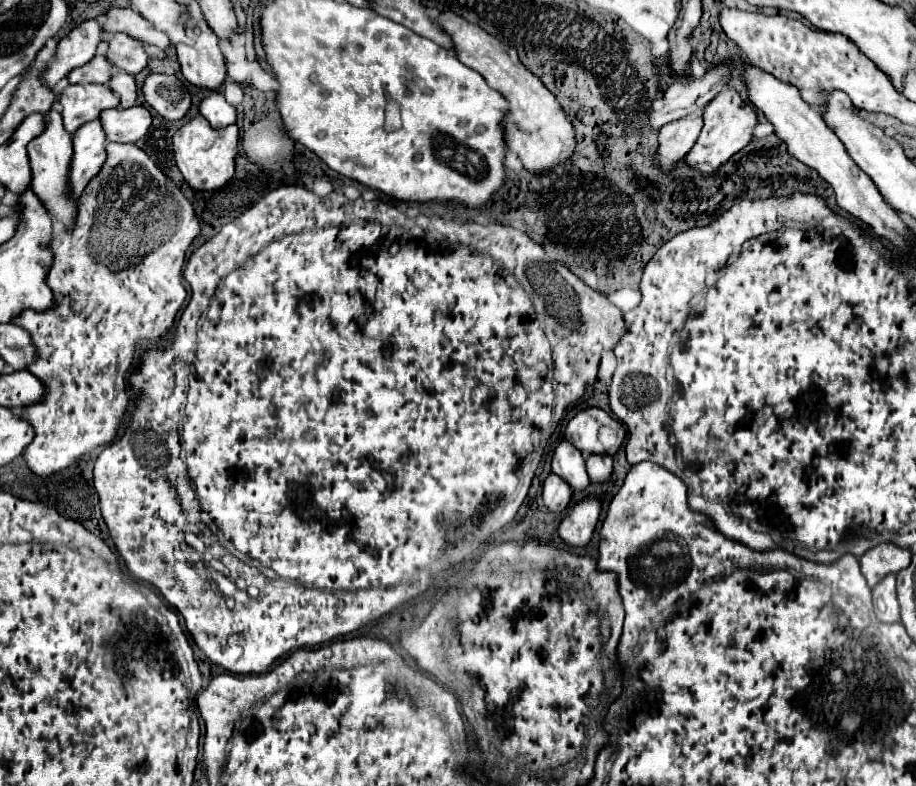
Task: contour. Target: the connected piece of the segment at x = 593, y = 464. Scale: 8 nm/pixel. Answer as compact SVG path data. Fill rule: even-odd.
M593 454L585 462L587 474L593 482L605 482L613 474L613 458L609 454Z

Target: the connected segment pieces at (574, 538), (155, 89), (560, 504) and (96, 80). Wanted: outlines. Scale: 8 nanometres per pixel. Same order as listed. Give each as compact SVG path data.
M589 494L583 500L579 500L573 506L573 510L563 518L559 526L559 536L569 546L585 546L593 536L599 516L601 516L601 498Z
M149 74L141 92L145 102L167 120L181 120L191 106L191 96L177 76Z
M549 474L543 482L543 502L551 512L563 512L571 500L571 486L557 474Z
M95 56L85 66L71 70L67 80L69 84L107 84L113 72L115 68L105 56Z

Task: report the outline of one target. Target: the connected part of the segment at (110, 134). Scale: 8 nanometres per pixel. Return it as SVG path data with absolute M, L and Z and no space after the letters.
M143 106L111 108L101 112L99 122L105 130L107 142L137 142L147 134L151 114Z

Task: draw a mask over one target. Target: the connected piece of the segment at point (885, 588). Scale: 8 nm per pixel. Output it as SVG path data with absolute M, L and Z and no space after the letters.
M887 576L873 588L873 608L875 616L881 622L899 622L899 602L895 594L895 576Z

